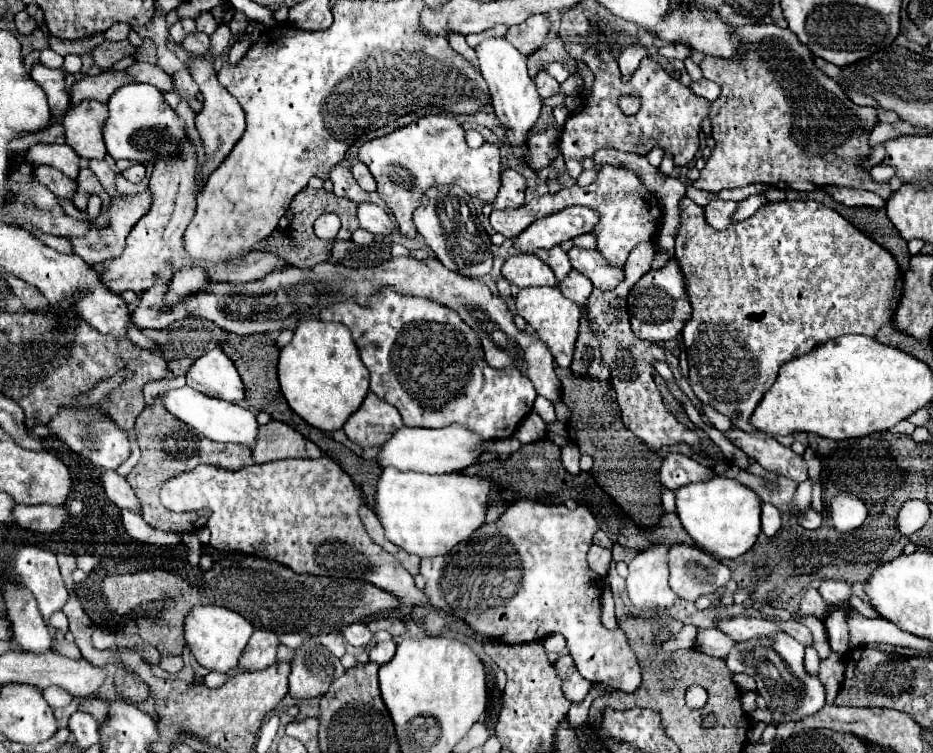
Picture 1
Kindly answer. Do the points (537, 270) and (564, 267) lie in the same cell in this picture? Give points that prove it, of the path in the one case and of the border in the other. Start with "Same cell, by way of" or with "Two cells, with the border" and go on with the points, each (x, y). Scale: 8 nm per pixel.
Two cells, with the border (534, 253), (554, 271), (559, 283)

